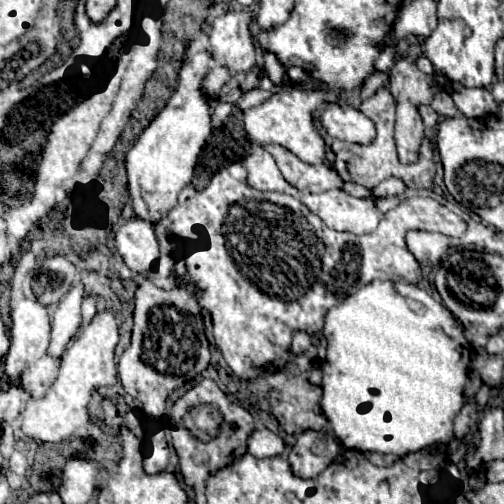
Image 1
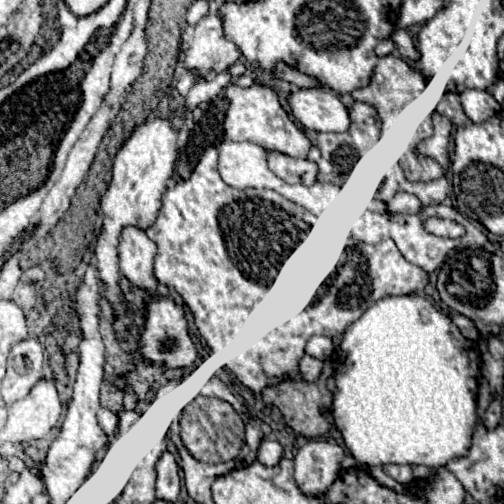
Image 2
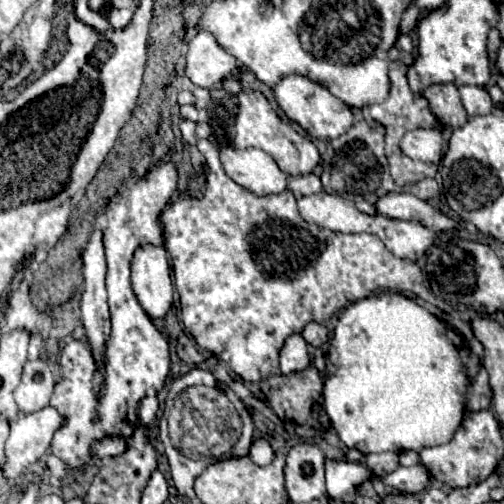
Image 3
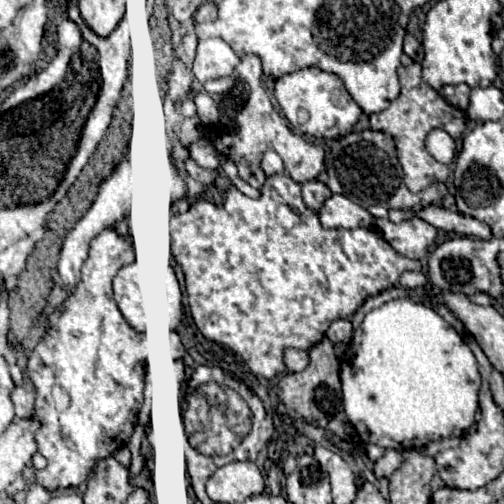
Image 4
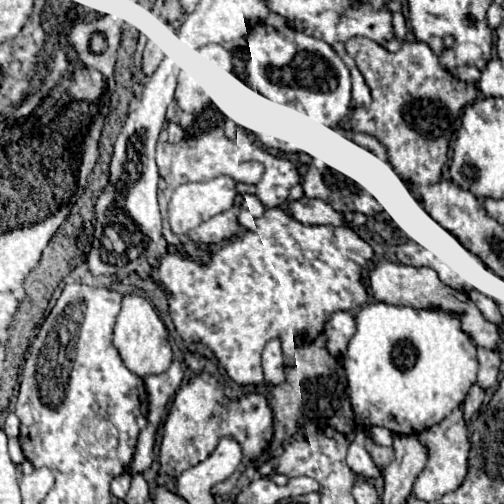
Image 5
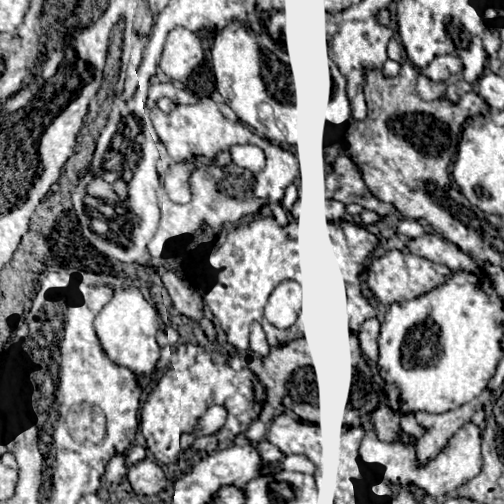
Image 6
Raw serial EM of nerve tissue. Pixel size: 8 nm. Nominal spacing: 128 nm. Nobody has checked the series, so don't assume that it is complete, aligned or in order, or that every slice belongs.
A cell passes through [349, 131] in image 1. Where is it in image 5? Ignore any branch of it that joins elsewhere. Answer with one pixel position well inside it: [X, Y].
[301, 79]

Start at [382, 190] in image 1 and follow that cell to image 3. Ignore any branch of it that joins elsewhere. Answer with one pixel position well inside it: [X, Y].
[397, 206]

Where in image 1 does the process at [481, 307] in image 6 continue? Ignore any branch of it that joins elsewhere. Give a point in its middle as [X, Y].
[396, 369]

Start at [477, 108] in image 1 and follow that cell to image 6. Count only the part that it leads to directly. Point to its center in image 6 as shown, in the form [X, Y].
[498, 94]

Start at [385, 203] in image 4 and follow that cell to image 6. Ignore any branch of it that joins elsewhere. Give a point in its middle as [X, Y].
[345, 185]

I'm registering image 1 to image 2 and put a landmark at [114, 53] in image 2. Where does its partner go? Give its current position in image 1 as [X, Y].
[125, 61]

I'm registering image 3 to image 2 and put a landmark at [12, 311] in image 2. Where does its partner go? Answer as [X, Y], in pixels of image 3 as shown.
[29, 324]

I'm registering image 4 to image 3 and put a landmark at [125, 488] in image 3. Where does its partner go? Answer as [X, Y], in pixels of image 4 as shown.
[115, 489]

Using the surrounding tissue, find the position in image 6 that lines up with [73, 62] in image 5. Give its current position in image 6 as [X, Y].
[75, 53]

